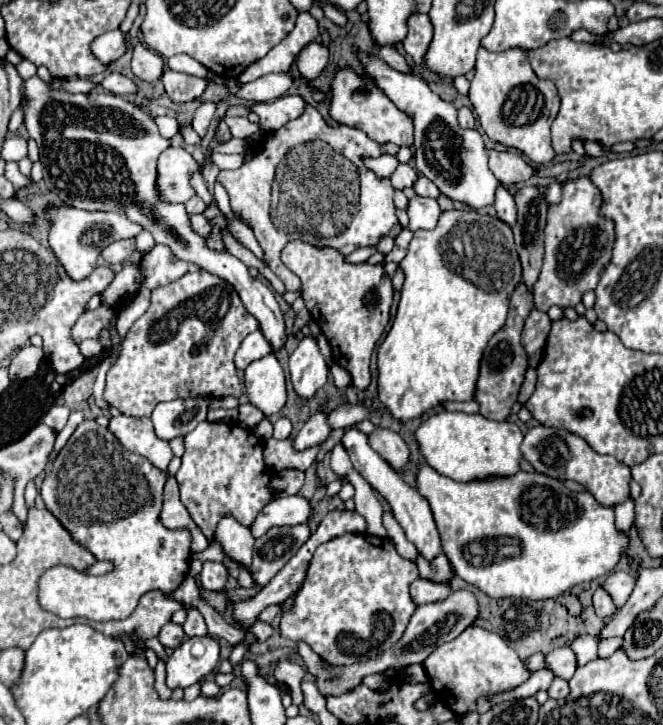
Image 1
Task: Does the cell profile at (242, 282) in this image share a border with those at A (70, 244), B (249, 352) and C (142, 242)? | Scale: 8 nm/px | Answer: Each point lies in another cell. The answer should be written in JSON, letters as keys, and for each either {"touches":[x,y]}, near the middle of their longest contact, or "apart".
{"A":{"touches":[106,211]},"B":{"touches":[266,338]},"C":{"touches":[151,235]}}

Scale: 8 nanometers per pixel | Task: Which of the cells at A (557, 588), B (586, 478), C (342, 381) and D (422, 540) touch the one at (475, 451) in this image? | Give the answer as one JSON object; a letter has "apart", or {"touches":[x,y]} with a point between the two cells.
{"A":{"touches":[468,480]},"B":{"touches":[520,446]},"C":"apart","D":"apart"}

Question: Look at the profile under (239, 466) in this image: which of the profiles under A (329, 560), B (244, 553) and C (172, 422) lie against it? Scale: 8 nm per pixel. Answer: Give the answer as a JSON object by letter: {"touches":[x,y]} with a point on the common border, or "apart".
{"A":"apart","B":{"touches":[233,518]},"C":{"touches":[194,428]}}

